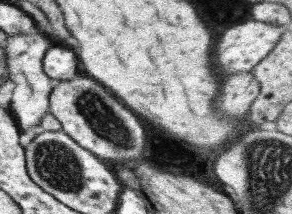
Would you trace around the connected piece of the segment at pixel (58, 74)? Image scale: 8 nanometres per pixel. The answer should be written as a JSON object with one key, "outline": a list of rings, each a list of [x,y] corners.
{"outline":[[[54,43],[49,48],[43,59],[43,70],[49,78],[57,80],[73,80],[78,76],[77,56],[73,51],[73,45],[60,45]]]}

